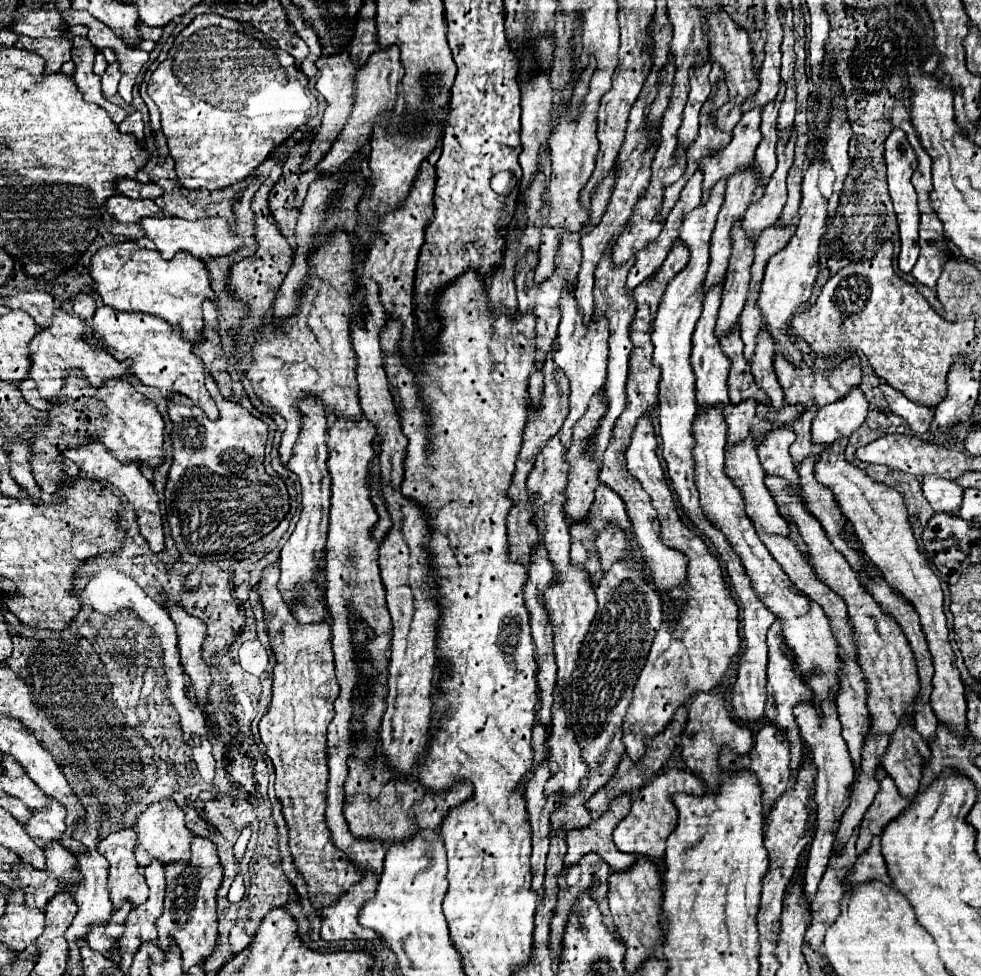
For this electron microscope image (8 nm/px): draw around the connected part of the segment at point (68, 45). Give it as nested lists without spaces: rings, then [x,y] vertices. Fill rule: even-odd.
[[[19,35],[15,47],[19,49],[25,49],[25,51],[31,51],[39,57],[45,59],[45,75],[47,73],[57,73],[61,69],[61,65],[65,61],[71,59],[71,51],[73,51],[73,43],[71,39],[65,39],[65,37],[39,37],[39,39],[31,39],[31,37],[23,37]]]

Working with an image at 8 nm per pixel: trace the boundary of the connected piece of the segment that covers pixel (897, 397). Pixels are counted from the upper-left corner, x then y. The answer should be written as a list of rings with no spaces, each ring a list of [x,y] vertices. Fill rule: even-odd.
[[[883,383],[883,395],[885,395],[885,401],[889,403],[889,409],[895,415],[903,417],[915,433],[925,433],[929,429],[933,421],[933,407],[925,407],[921,403],[907,399],[901,391],[893,389],[889,383]]]

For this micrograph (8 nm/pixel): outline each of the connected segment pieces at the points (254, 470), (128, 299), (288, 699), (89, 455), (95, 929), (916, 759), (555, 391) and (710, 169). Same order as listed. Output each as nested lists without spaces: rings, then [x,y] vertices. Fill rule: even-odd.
[[[207,375],[207,381],[209,381],[209,391],[211,391],[211,397],[213,401],[217,403],[217,409],[219,409],[219,419],[211,421],[197,405],[191,403],[189,397],[181,395],[181,393],[173,393],[169,399],[167,399],[167,413],[169,413],[169,419],[173,423],[173,429],[171,429],[171,443],[173,443],[173,463],[171,463],[171,469],[169,469],[169,477],[167,477],[167,485],[165,485],[165,505],[167,505],[167,523],[169,523],[169,529],[171,529],[171,537],[179,549],[179,561],[181,563],[189,563],[189,565],[199,565],[199,563],[207,563],[207,561],[219,561],[219,559],[229,559],[233,553],[237,553],[239,549],[255,543],[257,539],[261,539],[263,535],[271,533],[279,521],[287,515],[289,511],[289,495],[287,495],[287,487],[277,487],[275,485],[275,479],[269,477],[263,469],[263,449],[265,449],[265,441],[267,441],[267,425],[253,417],[247,409],[243,409],[239,403],[233,403],[229,399],[225,399],[219,389],[217,389],[217,383],[213,381],[211,375]],[[247,483],[251,485],[259,485],[261,491],[241,491],[243,487],[247,487]]]
[[[133,241],[101,247],[89,263],[89,275],[95,283],[95,293],[103,305],[125,313],[147,313],[165,319],[169,325],[183,331],[185,341],[199,341],[203,331],[203,299],[213,299],[205,263],[191,253],[179,251],[173,259],[163,259],[159,251],[139,249]]]
[[[271,563],[263,569],[259,581],[267,635],[277,657],[273,671],[273,695],[267,713],[259,721],[259,735],[275,767],[275,793],[283,805],[283,817],[289,827],[289,851],[293,855],[293,865],[309,887],[313,909],[325,909],[363,879],[363,875],[347,861],[347,855],[331,843],[331,833],[325,825],[329,777],[327,727],[335,717],[333,701],[339,697],[331,651],[331,621],[323,619],[311,625],[299,623],[291,613],[291,605],[279,591],[279,575],[279,563]]]
[[[91,439],[87,441],[85,445],[79,445],[79,447],[69,447],[63,451],[63,457],[73,461],[83,473],[87,473],[91,479],[97,479],[97,481],[107,481],[109,485],[117,487],[121,491],[121,495],[131,503],[131,507],[135,509],[135,515],[137,515],[137,523],[139,523],[139,531],[141,535],[147,539],[151,551],[163,551],[163,521],[161,521],[161,511],[159,511],[159,499],[157,499],[157,493],[151,485],[149,479],[145,479],[139,471],[139,465],[135,465],[133,461],[131,463],[123,463],[123,461],[117,461],[105,447],[101,441],[97,439]]]
[[[131,901],[123,903],[117,911],[113,911],[111,919],[107,923],[99,923],[99,925],[91,925],[89,933],[87,933],[87,943],[91,949],[99,951],[99,953],[107,953],[109,947],[121,937],[123,933],[123,921],[127,919],[127,913],[131,911]]]
[[[901,723],[897,733],[891,737],[889,749],[883,755],[883,769],[893,777],[901,797],[913,801],[919,795],[919,781],[923,775],[921,751],[927,743],[915,731],[913,723]]]
[[[551,353],[543,365],[545,373],[545,391],[541,399],[541,407],[531,411],[531,421],[527,421],[527,433],[523,433],[523,441],[518,458],[527,463],[533,455],[539,453],[547,441],[559,431],[563,417],[567,417],[567,377],[551,365]]]
[[[751,109],[743,113],[741,121],[733,129],[733,139],[723,149],[723,153],[717,153],[715,157],[703,157],[703,161],[699,163],[699,169],[703,173],[703,203],[707,203],[717,181],[729,179],[731,175],[753,165],[755,149],[761,141],[759,121],[761,109]]]

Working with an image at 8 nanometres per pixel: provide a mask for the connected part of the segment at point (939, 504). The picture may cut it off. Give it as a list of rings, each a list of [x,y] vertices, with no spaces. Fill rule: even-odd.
[[[923,477],[923,495],[935,513],[957,513],[963,499],[963,489],[955,481],[941,477]]]

